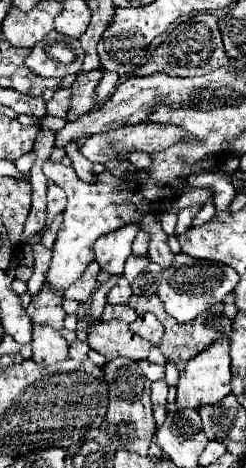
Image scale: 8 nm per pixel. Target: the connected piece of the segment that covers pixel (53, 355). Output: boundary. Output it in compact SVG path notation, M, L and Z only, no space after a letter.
M34 325L30 345L34 351L32 359L42 367L50 367L68 359L66 339L58 331L50 329L50 325Z

